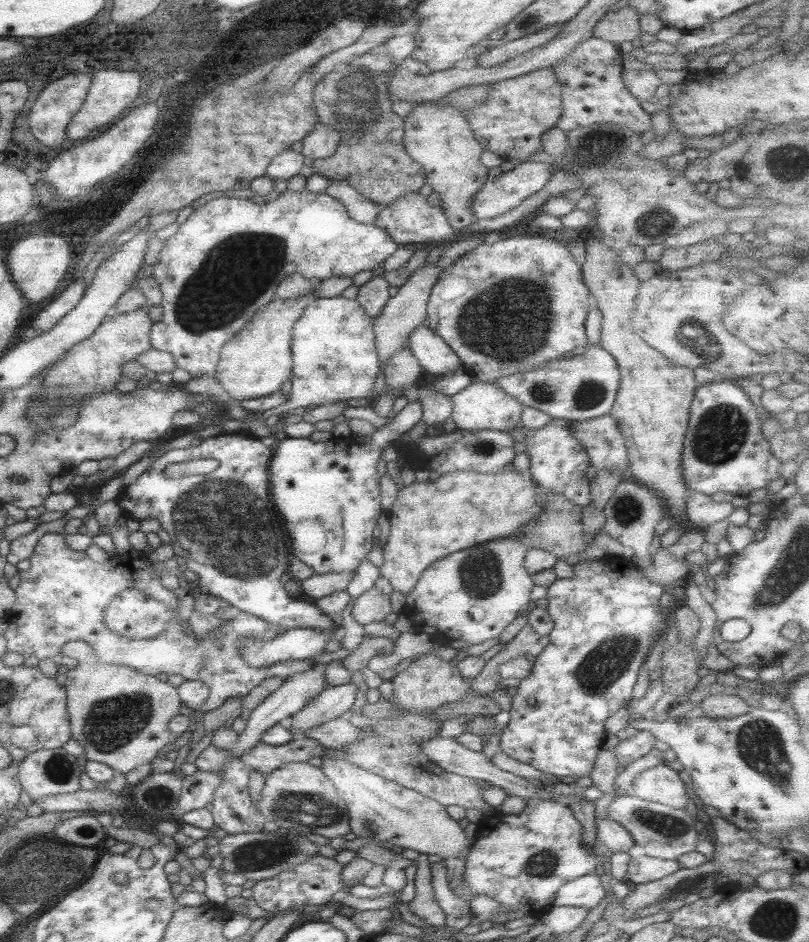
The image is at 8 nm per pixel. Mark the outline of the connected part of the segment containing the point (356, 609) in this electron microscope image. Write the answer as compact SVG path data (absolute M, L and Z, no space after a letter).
M375 587L368 589L353 602L351 617L355 623L364 627L375 622L382 622L390 614L390 600L379 594Z

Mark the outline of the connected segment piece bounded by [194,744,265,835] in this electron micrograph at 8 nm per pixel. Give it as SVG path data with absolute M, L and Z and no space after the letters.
M211 744L198 754L198 757L194 760L194 765L199 770L211 771L221 777L220 785L214 790L210 802L212 821L217 828L221 828L227 835L263 832L265 820L257 812L256 806L248 793L250 769L247 766L243 765L234 756L228 756L228 751L215 749Z

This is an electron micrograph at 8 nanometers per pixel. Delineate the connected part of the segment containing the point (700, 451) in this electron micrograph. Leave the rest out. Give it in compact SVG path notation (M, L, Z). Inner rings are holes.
M721 379L698 385L694 390L688 413L688 425L684 434L680 465L685 486L689 491L701 494L726 493L727 496L746 496L748 492L766 488L771 480L779 478L779 462L772 454L762 435L761 407L755 407L749 397L735 382Z

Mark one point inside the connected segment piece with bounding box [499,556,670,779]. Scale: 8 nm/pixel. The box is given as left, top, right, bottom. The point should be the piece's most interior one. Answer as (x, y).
(605, 618)

